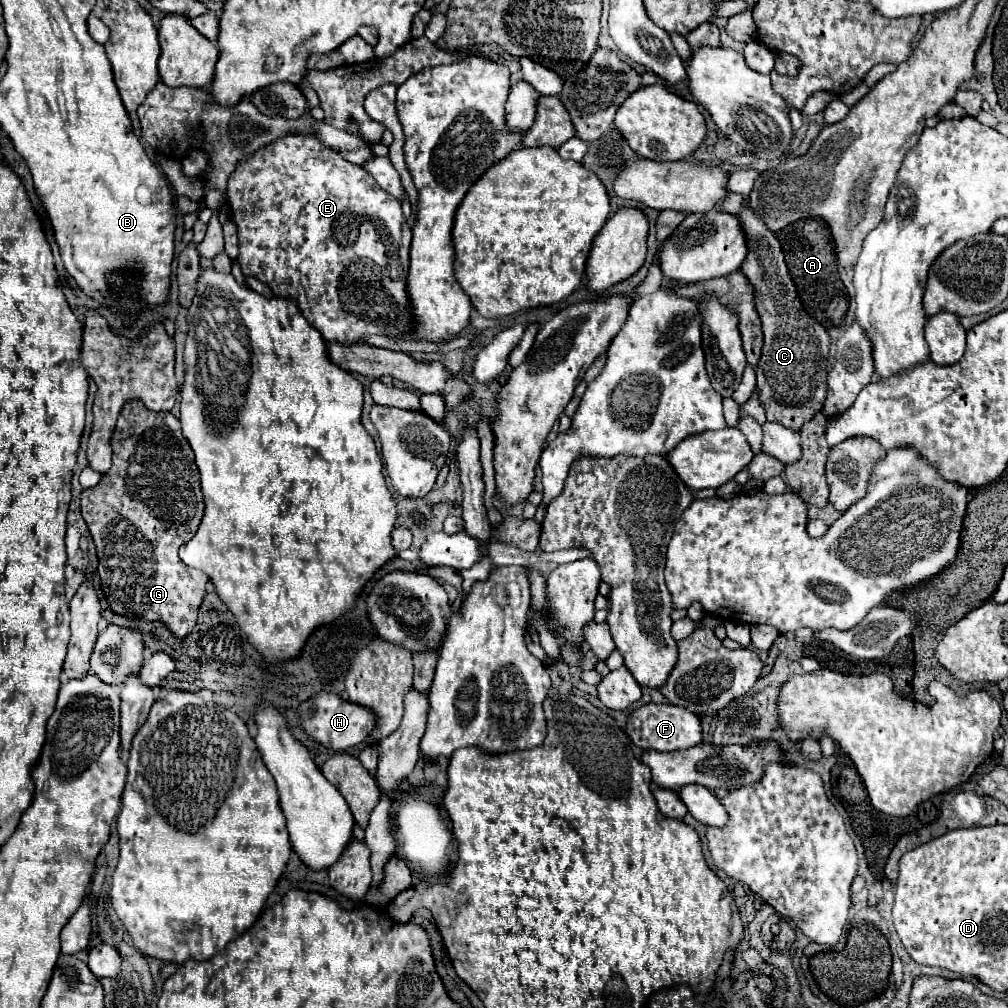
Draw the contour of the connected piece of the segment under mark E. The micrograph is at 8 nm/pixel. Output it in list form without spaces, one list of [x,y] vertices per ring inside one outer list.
[[[288,134],[272,142],[270,146],[254,152],[250,158],[238,164],[236,172],[228,180],[228,202],[232,206],[232,220],[238,226],[240,234],[240,266],[246,276],[254,276],[260,282],[268,284],[274,296],[292,296],[304,318],[314,324],[316,330],[324,336],[328,344],[338,342],[344,346],[352,344],[362,344],[364,336],[368,334],[378,334],[378,336],[388,336],[388,338],[406,338],[414,334],[416,322],[412,316],[412,302],[408,298],[408,258],[410,258],[410,240],[412,240],[412,228],[410,222],[402,214],[402,206],[398,198],[392,198],[388,192],[378,188],[374,180],[364,174],[358,180],[358,172],[364,172],[360,166],[346,162],[336,150],[326,148],[322,142],[318,142],[314,136],[298,136],[298,134]]]

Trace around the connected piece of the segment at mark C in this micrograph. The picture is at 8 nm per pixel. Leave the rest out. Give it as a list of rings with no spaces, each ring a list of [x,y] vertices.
[[[744,206],[738,216],[750,250],[742,272],[754,288],[756,310],[760,314],[764,332],[764,348],[760,362],[756,364],[758,400],[766,410],[768,422],[778,422],[792,430],[800,430],[802,424],[822,408],[828,392],[826,376],[830,336],[828,330],[806,312],[774,232],[768,230],[768,226],[764,226],[764,222],[748,206]]]

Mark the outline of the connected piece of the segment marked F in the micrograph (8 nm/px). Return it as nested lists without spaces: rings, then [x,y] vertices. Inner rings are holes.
[[[644,704],[628,716],[626,734],[630,740],[642,750],[658,750],[658,752],[674,752],[682,748],[692,748],[702,742],[702,722],[698,714],[684,710],[674,704]]]

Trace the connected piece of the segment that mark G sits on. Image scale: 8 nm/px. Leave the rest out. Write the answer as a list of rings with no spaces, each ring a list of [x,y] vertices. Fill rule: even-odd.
[[[132,400],[132,402],[128,402],[122,408],[122,412],[118,416],[118,426],[116,426],[116,432],[114,432],[110,444],[112,444],[112,468],[102,474],[102,480],[94,488],[86,488],[80,494],[82,518],[86,520],[88,528],[90,528],[90,534],[94,538],[94,542],[96,542],[96,550],[98,550],[98,574],[100,574],[100,582],[102,582],[104,594],[106,594],[106,598],[110,602],[110,608],[114,612],[124,614],[124,616],[138,616],[142,620],[162,620],[164,624],[168,624],[168,628],[176,636],[186,636],[196,624],[198,606],[200,606],[200,602],[204,598],[204,592],[206,592],[204,586],[208,582],[208,576],[202,570],[184,566],[184,562],[178,558],[178,548],[194,536],[194,532],[198,530],[198,524],[202,520],[202,514],[204,514],[204,502],[202,502],[202,490],[200,490],[200,474],[198,474],[198,468],[196,468],[196,462],[194,462],[194,452],[192,452],[188,440],[184,438],[184,434],[180,430],[180,422],[178,422],[176,416],[172,416],[170,412],[152,412],[140,400]]]

